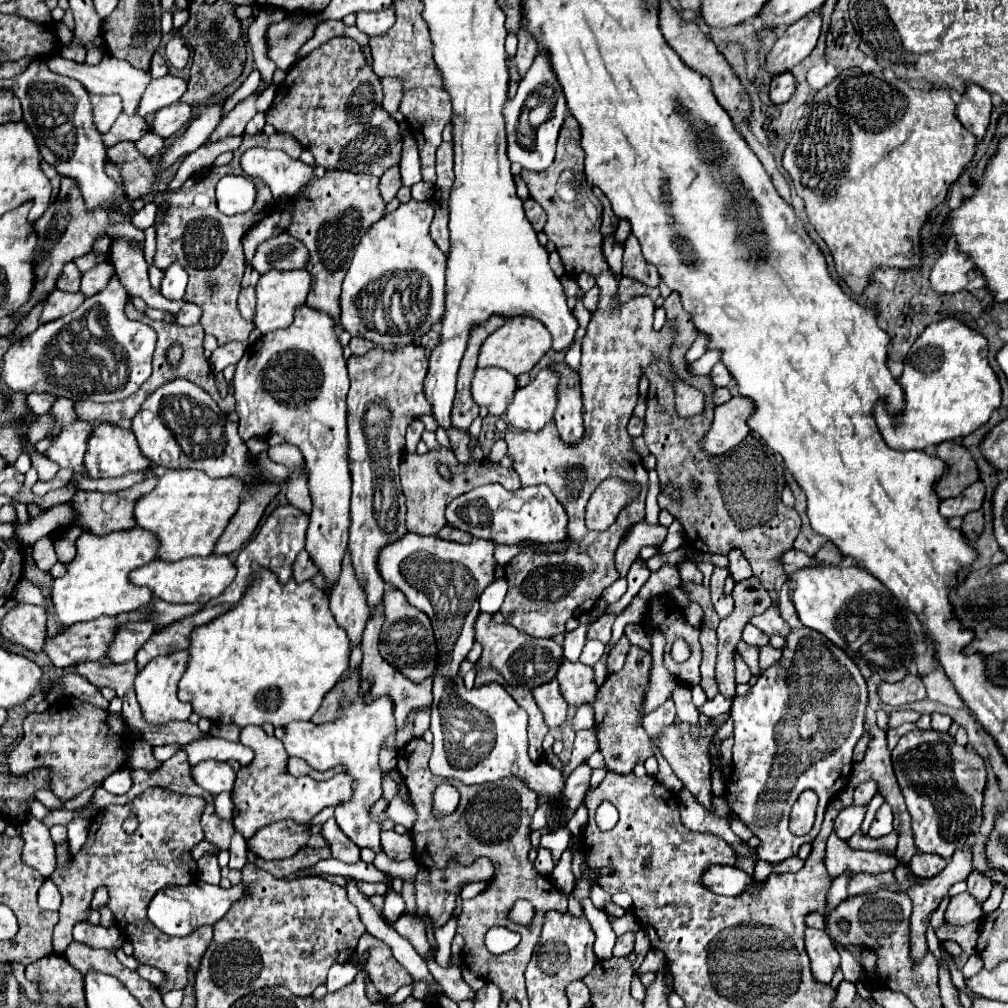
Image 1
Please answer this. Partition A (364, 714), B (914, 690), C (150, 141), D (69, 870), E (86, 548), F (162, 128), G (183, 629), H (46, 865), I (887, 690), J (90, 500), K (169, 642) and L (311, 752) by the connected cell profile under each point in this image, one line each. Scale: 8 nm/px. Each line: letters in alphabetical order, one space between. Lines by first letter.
A L
B I
C
D
E
F
G K
H
J

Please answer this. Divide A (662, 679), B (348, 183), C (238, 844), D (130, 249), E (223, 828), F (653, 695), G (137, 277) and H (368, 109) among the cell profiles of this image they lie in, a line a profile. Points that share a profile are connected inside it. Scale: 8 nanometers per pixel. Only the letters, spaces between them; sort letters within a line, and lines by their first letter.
A F
B
C
D G
E
H

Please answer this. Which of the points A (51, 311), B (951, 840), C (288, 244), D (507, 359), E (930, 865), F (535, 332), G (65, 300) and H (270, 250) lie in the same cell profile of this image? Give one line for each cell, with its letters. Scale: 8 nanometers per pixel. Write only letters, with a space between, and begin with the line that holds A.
A G
B
C H
D F
E

